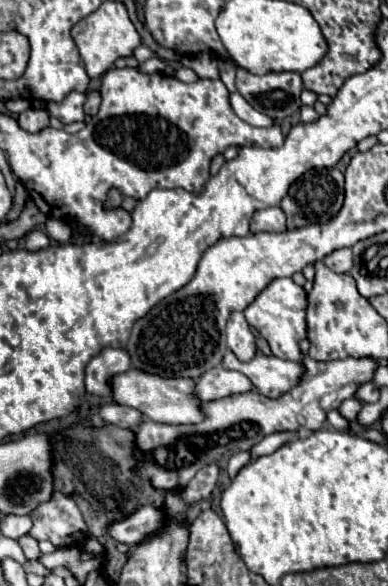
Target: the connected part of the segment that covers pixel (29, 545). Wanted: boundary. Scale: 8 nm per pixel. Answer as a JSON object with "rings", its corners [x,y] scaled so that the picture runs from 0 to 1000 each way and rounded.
{"rings":[[[75,911],[54,915],[44,925],[54,928],[54,935],[59,935],[59,942],[64,942],[64,949],[70,949],[75,956],[95,956],[95,952],[106,949],[106,942],[101,942],[101,932],[95,932],[95,922],[85,922]]]}

